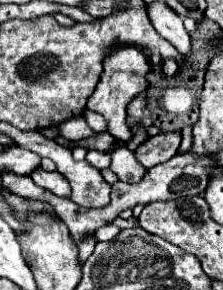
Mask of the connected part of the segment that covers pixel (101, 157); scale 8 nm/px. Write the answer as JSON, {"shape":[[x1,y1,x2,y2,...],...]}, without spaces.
{"shape":[[87,152,87,158,85,158,91,166,95,166,97,170,103,170,103,168,109,168,109,156,105,152]]}

